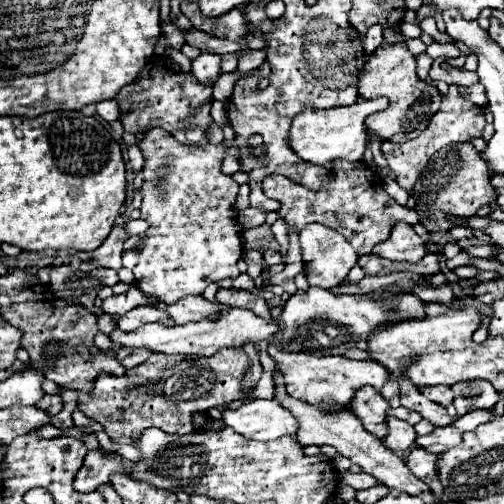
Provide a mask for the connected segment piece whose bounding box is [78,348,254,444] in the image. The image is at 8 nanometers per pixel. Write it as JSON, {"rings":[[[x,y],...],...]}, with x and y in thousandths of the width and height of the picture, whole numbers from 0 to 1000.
{"rings":[[[440,690],[429,706],[333,706],[302,702],[286,722],[254,734],[246,746],[202,742],[187,754],[187,778],[155,778],[155,810],[210,849],[222,877],[270,881],[282,857],[313,845],[333,861],[385,857],[381,825],[437,810],[464,794],[484,794],[504,770],[480,774],[480,750],[496,734],[484,690]]]}

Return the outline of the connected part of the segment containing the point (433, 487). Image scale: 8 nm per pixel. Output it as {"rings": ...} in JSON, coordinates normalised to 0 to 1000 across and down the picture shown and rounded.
{"rings":[[[821,885],[817,897],[813,897],[813,905],[810,905],[810,913],[806,913],[806,921],[810,921],[810,929],[813,929],[837,956],[849,960],[853,976],[857,976],[869,992],[877,992],[877,988],[881,988],[881,972],[877,972],[877,960],[873,960],[869,940],[865,940],[865,909],[869,909],[865,901],[853,901],[853,897]]]}

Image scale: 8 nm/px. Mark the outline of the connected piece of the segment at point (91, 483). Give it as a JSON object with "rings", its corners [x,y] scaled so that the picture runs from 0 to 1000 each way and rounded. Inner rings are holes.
{"rings":[[[183,893],[167,909],[167,925],[151,940],[147,968],[155,976],[187,976],[198,960],[210,960],[218,952],[218,940],[246,937],[242,929],[242,905],[230,897],[202,897]]]}

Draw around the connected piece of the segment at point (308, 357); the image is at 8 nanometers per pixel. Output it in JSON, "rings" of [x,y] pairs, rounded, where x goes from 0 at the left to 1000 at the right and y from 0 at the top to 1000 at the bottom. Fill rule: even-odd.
{"rings":[[[540,683],[532,687],[532,702],[548,718],[552,734],[560,738],[563,766],[567,766],[575,786],[603,794],[611,802],[639,802],[643,798],[643,810],[651,810],[651,817],[659,817],[659,810],[690,806],[702,774],[718,770],[722,762],[734,762],[738,770],[754,774],[758,762],[774,746],[766,738],[766,730],[758,730],[754,722],[746,722],[738,714],[714,718],[714,714],[690,714],[683,706],[623,706],[611,698],[567,698],[567,694],[556,694]]]}

